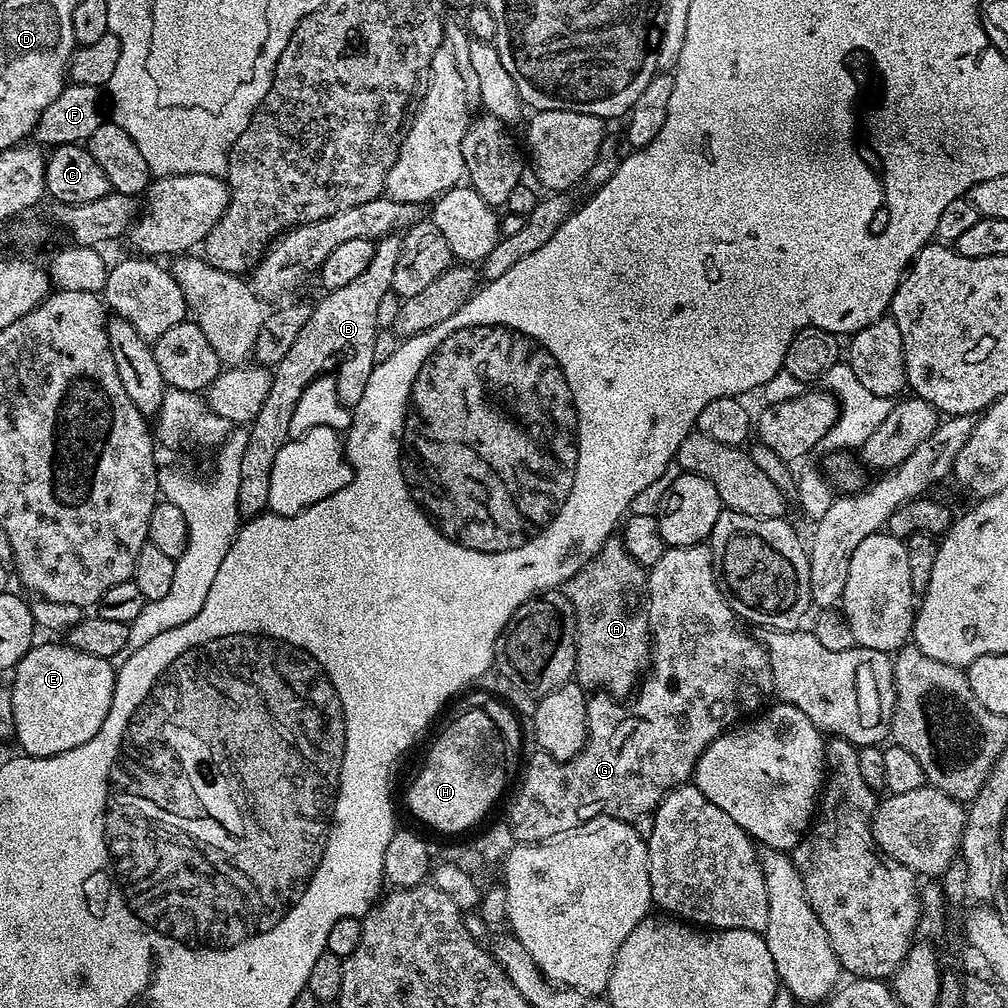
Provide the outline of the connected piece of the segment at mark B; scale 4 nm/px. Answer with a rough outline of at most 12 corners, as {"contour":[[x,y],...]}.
{"contour":[[401,237],[376,241],[366,274],[315,301],[247,425],[241,517],[268,507],[274,458],[302,392],[356,356],[375,365],[378,302]]}

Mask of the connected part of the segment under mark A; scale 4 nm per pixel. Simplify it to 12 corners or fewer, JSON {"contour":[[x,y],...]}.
{"contour":[[620,538],[563,585],[575,675],[617,698],[652,658],[647,571]]}

